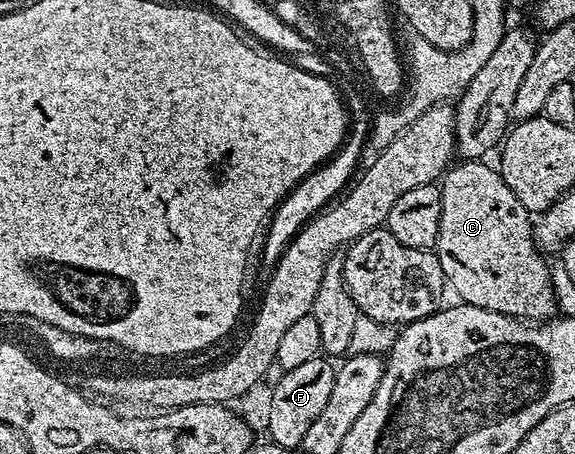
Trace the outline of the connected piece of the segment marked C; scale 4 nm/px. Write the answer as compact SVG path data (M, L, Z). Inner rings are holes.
M462 160L459 163L459 166L457 164L451 165L440 179L442 203L440 204L440 232L438 233L436 253L449 289L451 291L454 289L462 297L459 299L465 305L488 308L492 312L507 314L509 318L529 320L534 324L553 319L559 313L558 301L554 295L554 279L551 267L546 267L545 260L547 261L547 259L544 257L543 251L538 249L538 243L534 241L534 222L531 215L524 208L524 204L520 204L520 200L516 200L516 192L512 192L512 188L508 188L508 184L504 184L501 173L493 165L490 165L491 167L485 166L487 163L482 160Z

